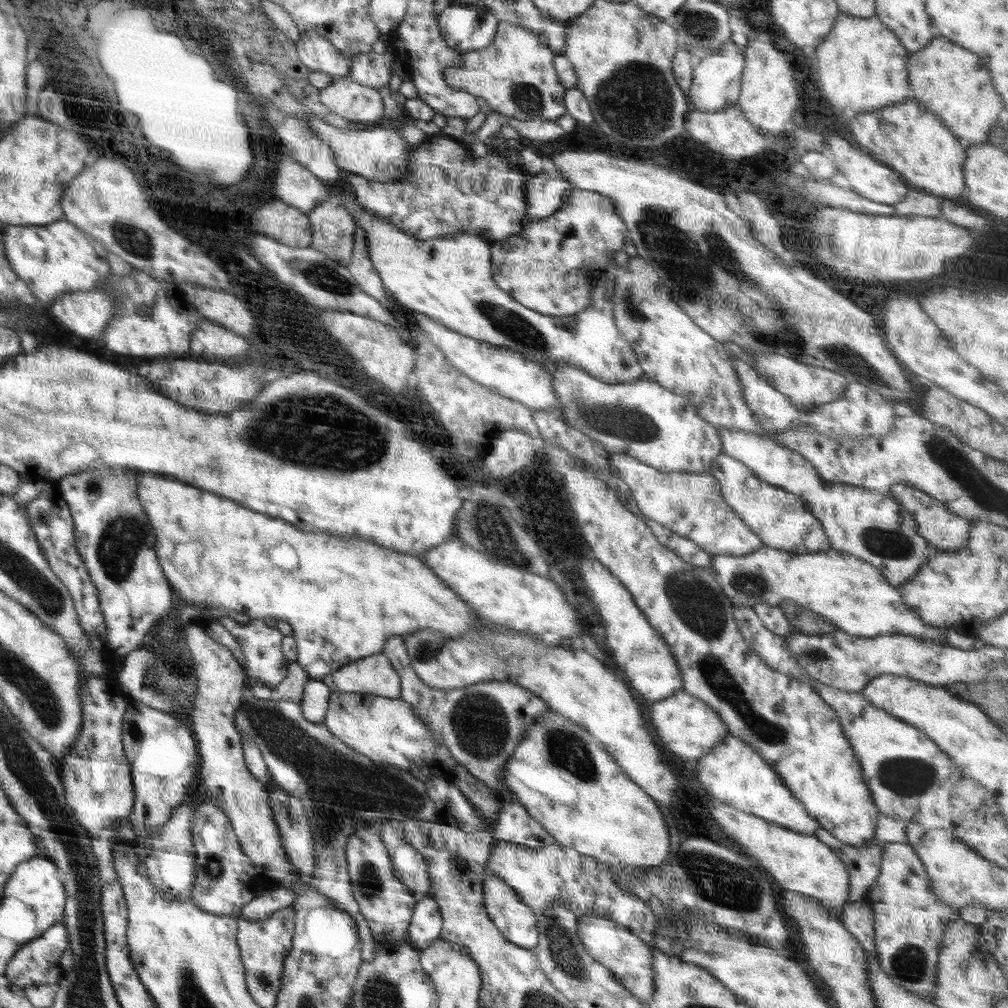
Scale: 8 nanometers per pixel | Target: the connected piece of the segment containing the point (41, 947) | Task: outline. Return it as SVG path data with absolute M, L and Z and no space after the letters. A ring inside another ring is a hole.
M62 923L41 938L23 946L9 962L6 978L19 987L32 985L56 986L64 974L60 958L70 946L70 936Z

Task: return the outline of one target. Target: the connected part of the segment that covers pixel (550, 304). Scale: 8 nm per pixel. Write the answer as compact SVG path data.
M568 190L561 207L543 219L524 221L520 233L490 244L492 276L496 284L520 304L540 314L560 317L578 314L592 306L594 282L610 271L614 252L624 248L628 239L626 223L621 222L615 204L608 195L591 190Z

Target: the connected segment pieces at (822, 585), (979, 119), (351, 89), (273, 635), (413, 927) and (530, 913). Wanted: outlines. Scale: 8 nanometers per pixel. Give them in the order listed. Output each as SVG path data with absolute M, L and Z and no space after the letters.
M763 545L762 548L742 556L712 555L712 566L710 568L716 573L716 579L720 583L724 595L732 602L732 606L753 607L761 604L779 606L784 601L792 601L819 615L823 615L840 630L844 630L844 632L848 632L853 636L872 638L880 636L880 634L902 634L940 642L944 646L949 645L946 640L946 630L948 628L936 628L932 625L926 625L920 619L920 615L912 610L912 607L908 606L907 603L904 603L902 593L884 579L884 575L880 570L872 566L872 564L844 551L831 548L822 553L798 555L790 551Z
M934 36L928 46L908 53L908 78L913 98L925 110L942 120L942 124L966 145L984 144L992 124L1006 107L1003 97L991 84L985 58L962 50L944 36Z
M350 76L334 78L326 88L319 89L321 104L332 113L350 121L375 125L384 121L384 104L378 89L354 82Z
M220 617L217 621L235 638L246 664L246 676L250 682L260 682L264 686L276 686L286 678L289 671L289 663L282 652L282 638L284 635L276 629L264 623L263 619L254 619L248 623L240 624L229 617Z
M432 894L420 899L414 907L413 916L407 931L410 944L417 950L424 950L439 938L442 933L443 919L438 904L432 898Z
M485 874L483 897L487 916L500 933L509 942L534 951L539 942L537 911L521 902L516 889L498 874Z

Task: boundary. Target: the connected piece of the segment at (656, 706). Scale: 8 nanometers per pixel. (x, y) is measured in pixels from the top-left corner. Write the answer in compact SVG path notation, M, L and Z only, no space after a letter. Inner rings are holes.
M676 690L672 696L656 701L650 708L646 708L648 720L654 729L658 745L670 752L671 756L691 760L702 758L710 754L718 744L725 742L729 736L726 723L720 719L718 712L714 711L708 703L701 701L682 690Z

